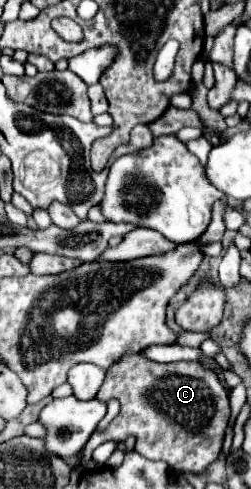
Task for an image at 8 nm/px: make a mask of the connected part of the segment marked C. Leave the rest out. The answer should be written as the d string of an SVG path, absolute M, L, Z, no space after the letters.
M141 353L123 355L105 371L105 381L97 399L103 403L117 399L121 411L103 433L91 435L83 448L80 473L97 445L106 441L125 441L129 435L137 439L137 453L153 461L165 461L175 471L183 473L203 473L221 451L229 419L229 397L219 383L217 373L201 363L157 363Z

